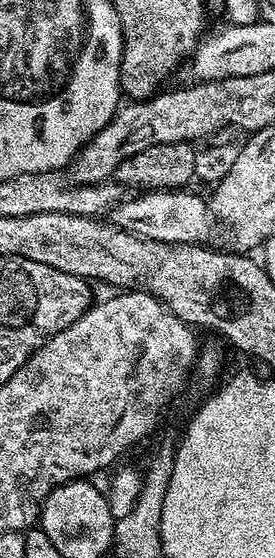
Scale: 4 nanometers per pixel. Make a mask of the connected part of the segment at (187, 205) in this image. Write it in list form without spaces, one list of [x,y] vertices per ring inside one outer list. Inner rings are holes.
[[[147,190],[135,200],[126,199],[112,209],[111,220],[118,228],[125,232],[132,232],[134,236],[140,236],[147,240],[158,240],[168,244],[199,244],[204,245],[205,240],[215,229],[215,217],[209,210],[209,205],[204,199],[200,200],[190,190]]]

